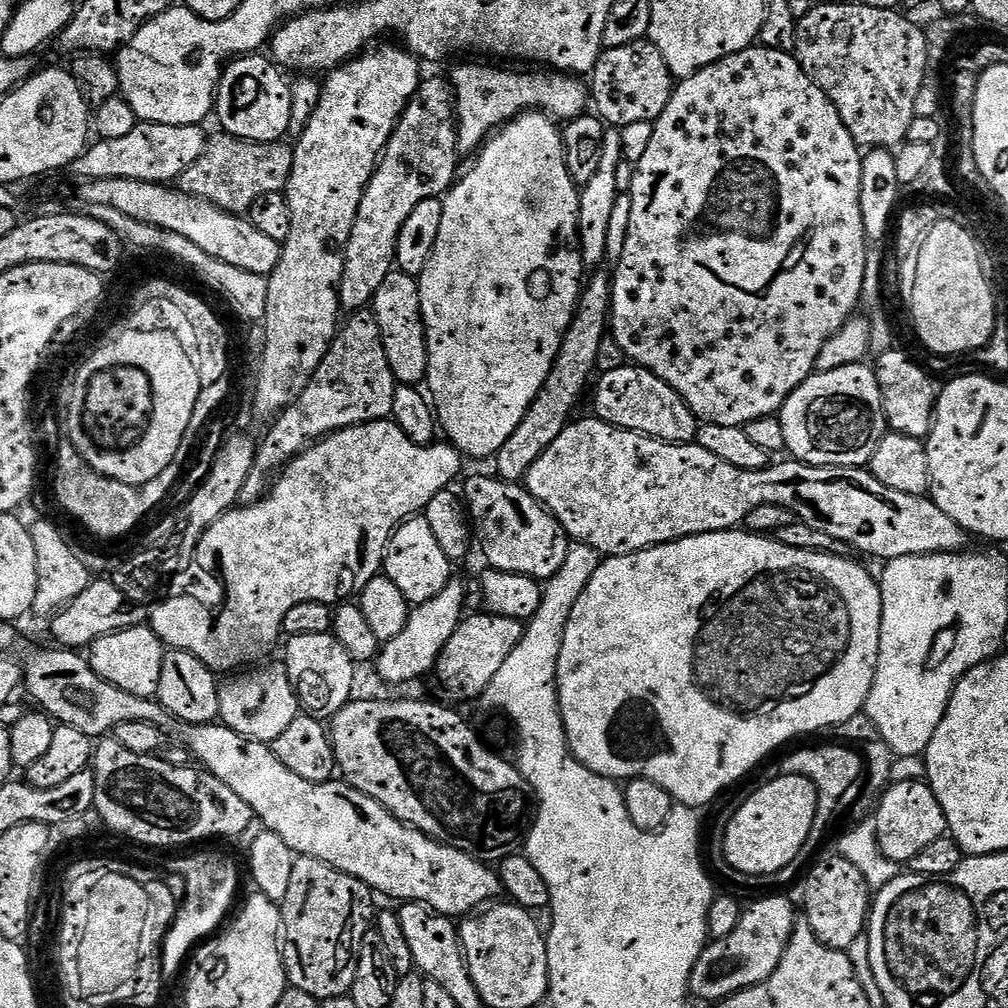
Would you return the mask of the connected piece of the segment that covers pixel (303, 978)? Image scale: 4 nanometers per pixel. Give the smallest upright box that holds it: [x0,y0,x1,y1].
[279,856,374,1002]

